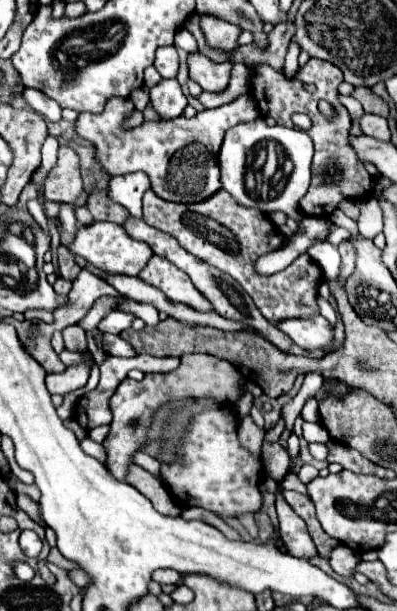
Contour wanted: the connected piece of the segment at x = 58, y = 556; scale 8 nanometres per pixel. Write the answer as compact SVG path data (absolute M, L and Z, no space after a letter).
M52 547L47 561L52 562L52 564L56 564L56 566L61 568L66 568L66 570L74 570L74 568L78 568L78 564L76 564L76 562L72 562L72 560L67 560L64 558L57 547Z

